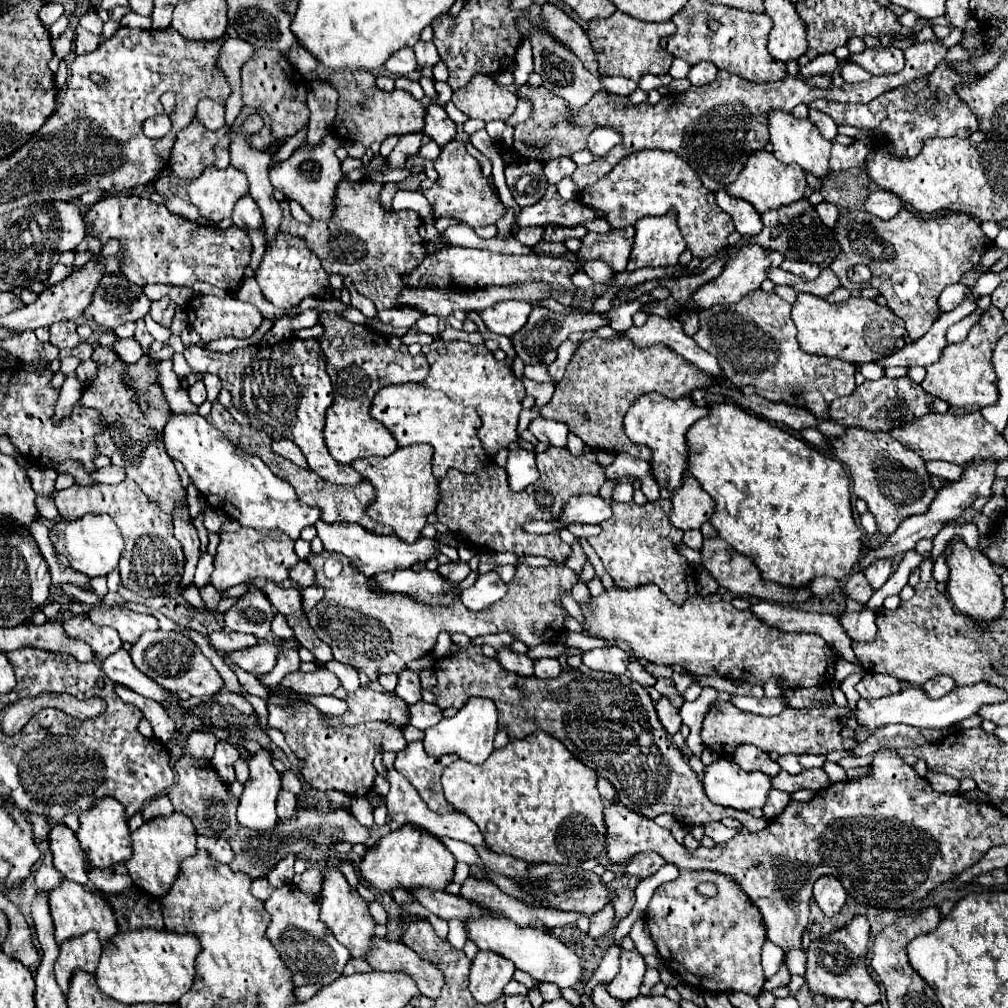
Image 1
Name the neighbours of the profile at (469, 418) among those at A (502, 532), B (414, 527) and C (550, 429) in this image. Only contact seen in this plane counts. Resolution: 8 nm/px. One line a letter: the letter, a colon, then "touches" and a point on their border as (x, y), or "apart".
A: touches (463, 472)
B: touches (432, 458)
C: apart

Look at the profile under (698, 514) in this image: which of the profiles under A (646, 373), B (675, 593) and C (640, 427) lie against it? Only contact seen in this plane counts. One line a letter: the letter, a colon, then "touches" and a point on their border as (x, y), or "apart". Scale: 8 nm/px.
A: apart
B: touches (670, 519)
C: touches (681, 485)

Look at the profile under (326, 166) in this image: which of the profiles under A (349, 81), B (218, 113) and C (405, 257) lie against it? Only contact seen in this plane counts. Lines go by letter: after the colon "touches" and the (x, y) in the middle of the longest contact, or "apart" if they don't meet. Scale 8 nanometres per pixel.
A: touches (337, 135)
B: apart
C: touches (335, 205)

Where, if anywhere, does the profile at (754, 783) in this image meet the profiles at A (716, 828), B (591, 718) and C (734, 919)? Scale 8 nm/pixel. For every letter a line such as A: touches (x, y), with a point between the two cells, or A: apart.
A: apart
B: touches (719, 804)
C: apart

